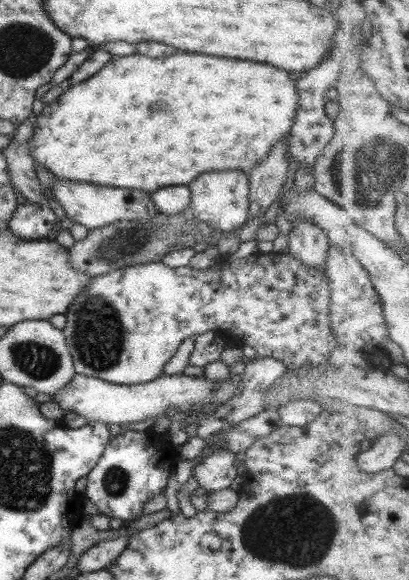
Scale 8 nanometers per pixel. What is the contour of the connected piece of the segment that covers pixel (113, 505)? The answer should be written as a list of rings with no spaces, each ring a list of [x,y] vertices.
[[[121,430],[117,436],[110,438],[106,449],[86,474],[85,492],[82,496],[106,517],[116,517],[122,522],[140,518],[144,503],[164,491],[166,479],[179,460],[175,449],[170,442],[153,431]]]

